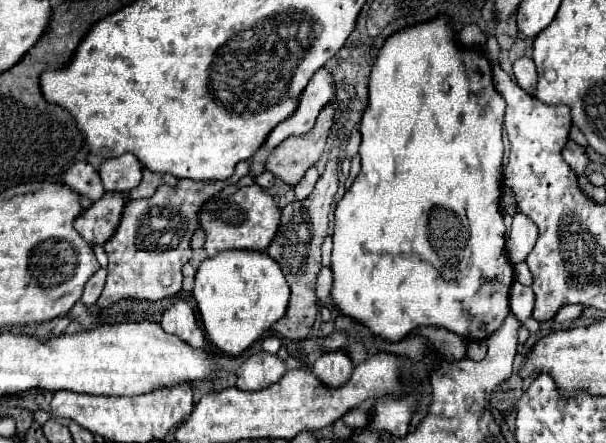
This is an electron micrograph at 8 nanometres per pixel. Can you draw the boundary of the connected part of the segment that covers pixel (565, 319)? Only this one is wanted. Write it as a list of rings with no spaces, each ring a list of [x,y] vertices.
[[[563,306],[563,308],[557,312],[557,316],[555,316],[555,324],[557,324],[557,326],[569,324],[571,320],[579,318],[579,316],[583,314],[583,310],[585,310],[585,306]]]

